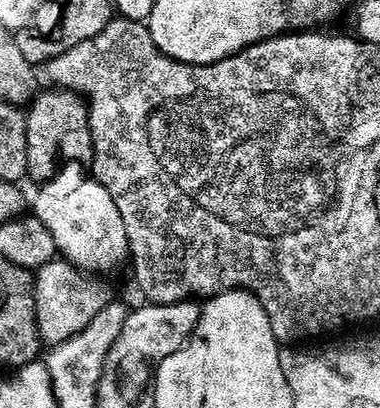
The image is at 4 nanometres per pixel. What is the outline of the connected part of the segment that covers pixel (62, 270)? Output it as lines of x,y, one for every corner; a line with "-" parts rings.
57,256
52,261
35,267
34,281
36,283
36,321
40,325
40,336
45,343
57,344
74,337
107,302
113,301
112,290
103,282
103,277
92,272
85,272
79,266
68,261
63,256

